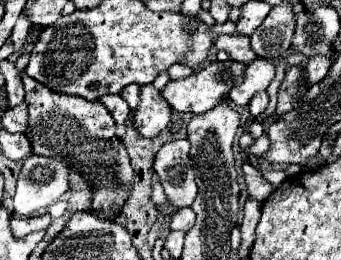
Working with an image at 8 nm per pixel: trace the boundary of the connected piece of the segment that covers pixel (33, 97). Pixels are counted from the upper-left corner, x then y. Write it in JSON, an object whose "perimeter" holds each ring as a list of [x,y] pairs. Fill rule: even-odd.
{"perimeter":[[[26,71],[22,73],[22,81],[30,111],[26,137],[32,143],[32,151],[48,159],[66,161],[68,167],[78,171],[94,189],[92,209],[106,215],[108,219],[114,219],[132,191],[134,173],[130,167],[130,157],[122,141],[116,137],[116,123],[112,121],[112,115],[108,109],[104,109],[104,105],[100,105],[100,101],[92,103],[84,97],[54,93],[36,79],[28,77]]]}

